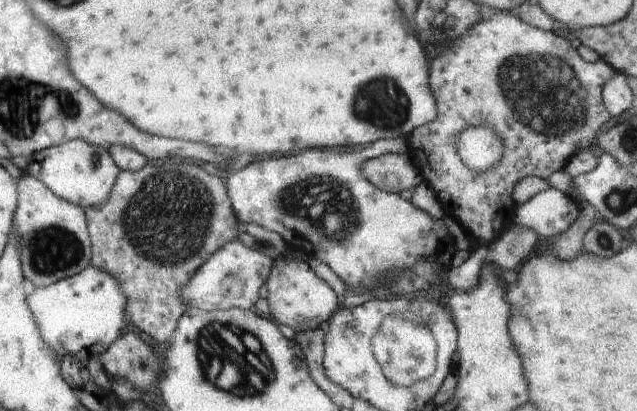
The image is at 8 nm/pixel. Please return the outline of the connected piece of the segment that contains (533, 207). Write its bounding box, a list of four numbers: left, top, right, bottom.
[514,187,579,237]

